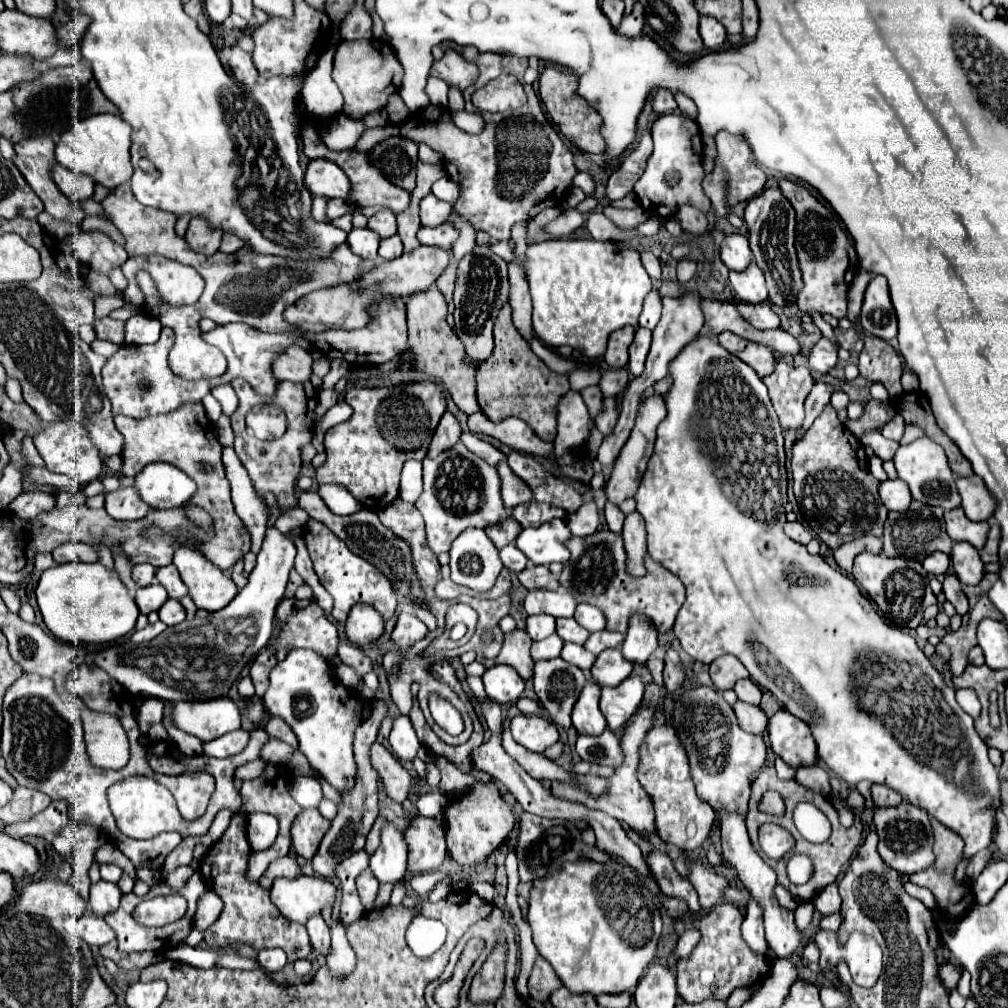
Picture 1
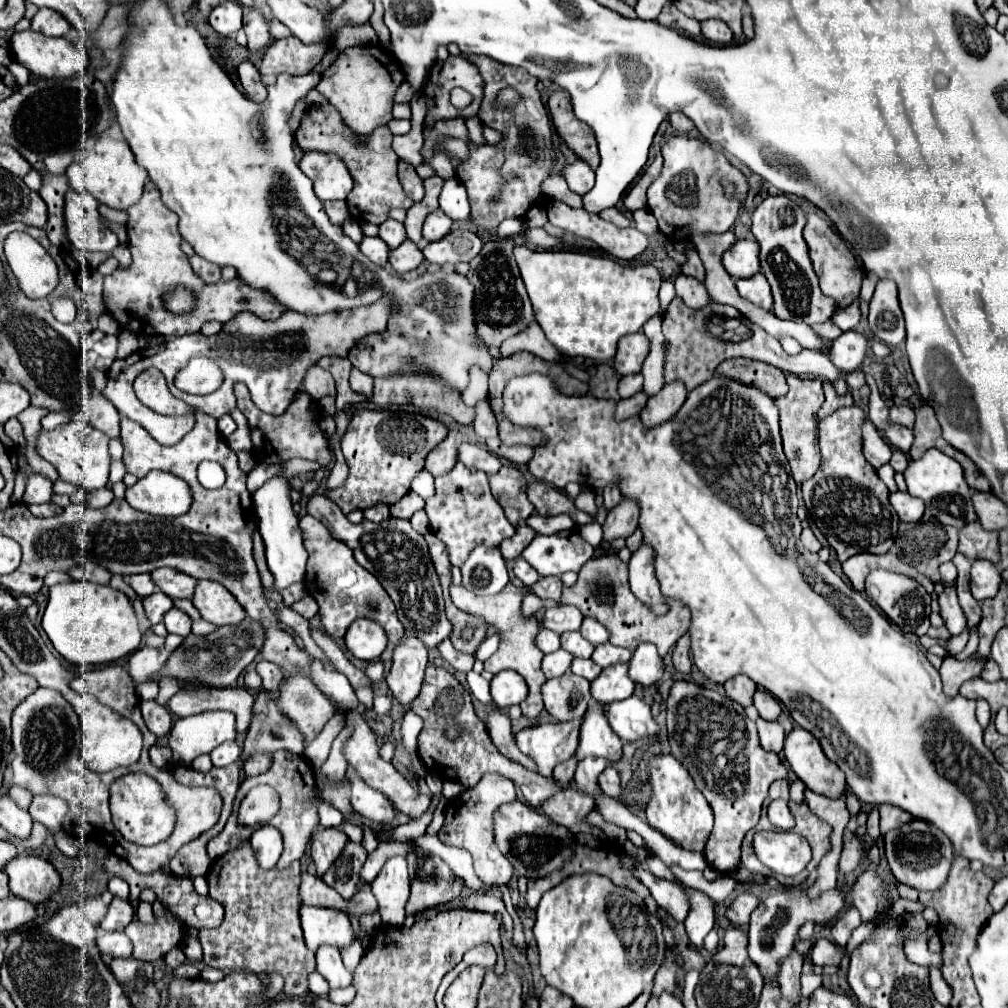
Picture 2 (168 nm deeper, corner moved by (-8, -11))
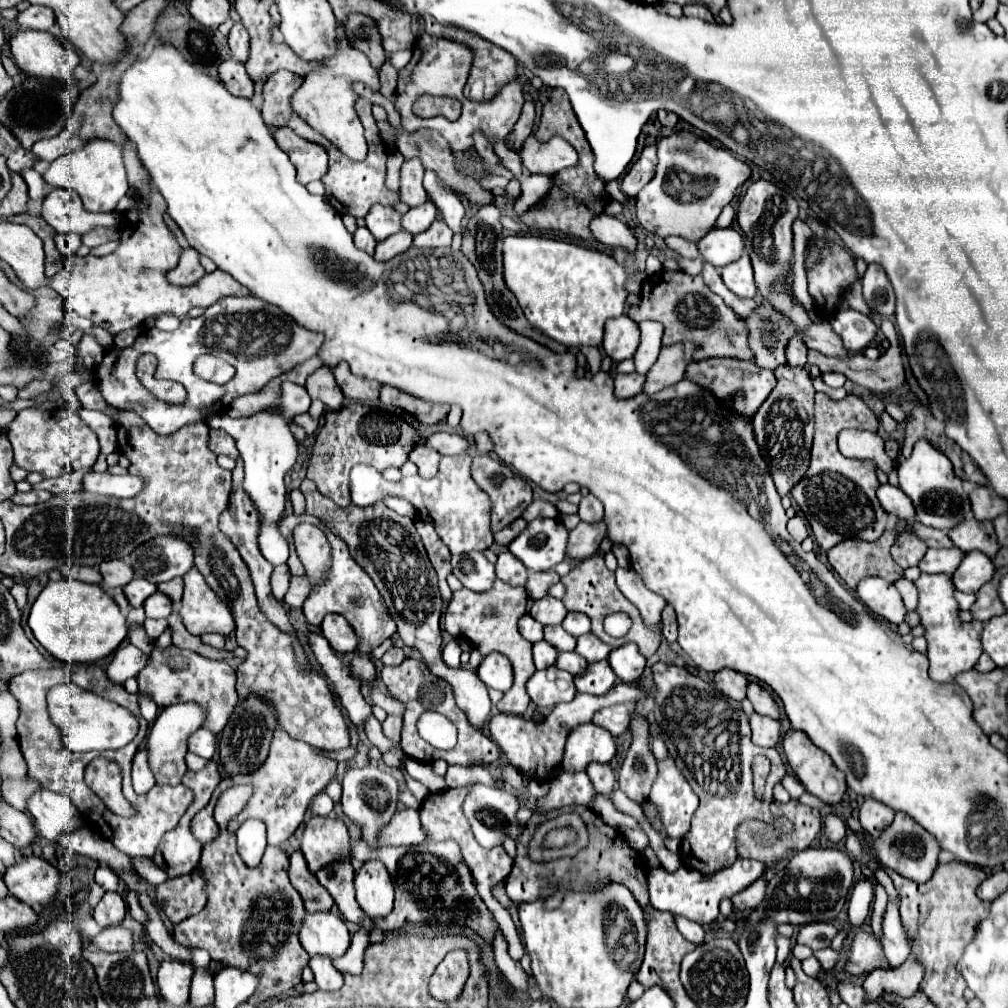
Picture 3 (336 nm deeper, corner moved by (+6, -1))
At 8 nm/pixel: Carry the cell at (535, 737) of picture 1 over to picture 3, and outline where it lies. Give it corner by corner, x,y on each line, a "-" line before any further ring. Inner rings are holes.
614,685
606,695
586,695
586,693
576,693
576,697
568,703
560,703
552,709
552,713
546,717
544,723
536,725
530,719
518,717
518,715
506,715
506,713
496,713
490,719
490,739
500,747
500,751
504,753
506,761
510,765
514,765
516,769
520,769
520,773
528,775
530,779
536,781
552,781
556,777
556,769
562,763
562,755
564,755
564,743
568,733
582,725
588,723
588,717
592,717
598,709
602,707
612,707
612,705
620,705
620,703
630,703
636,705
640,701
644,701
648,697
646,689
640,689
636,685

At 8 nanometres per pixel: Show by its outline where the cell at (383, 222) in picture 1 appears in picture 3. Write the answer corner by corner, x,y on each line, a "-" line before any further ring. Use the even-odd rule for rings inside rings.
372,205
372,209
366,215
366,227
374,235
376,241
384,241
386,237
398,233
402,229
400,225
400,213
394,207
384,205

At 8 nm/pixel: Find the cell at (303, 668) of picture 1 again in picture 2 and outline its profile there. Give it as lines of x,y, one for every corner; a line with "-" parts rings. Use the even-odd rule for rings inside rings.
348,767
346,771
346,781
350,783
350,791
352,791
350,805
358,815
378,825
388,825
394,819
392,803
386,801
382,793
368,787
368,783
362,777
358,777
358,773
352,767

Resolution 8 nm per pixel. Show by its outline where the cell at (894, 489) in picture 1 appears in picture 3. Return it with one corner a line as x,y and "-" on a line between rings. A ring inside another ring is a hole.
880,485
878,487
878,493
876,493
880,505
888,511
888,513
894,513
896,517
900,519
914,519
916,511
914,511
914,505
912,501
906,497
906,493
900,489
900,487
892,487
892,485

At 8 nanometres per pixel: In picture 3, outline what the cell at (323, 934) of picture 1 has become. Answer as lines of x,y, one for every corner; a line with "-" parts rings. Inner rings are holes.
312,957
310,969
314,971
314,981
318,989
322,991
338,991
344,985
344,977
332,967
332,961
328,957

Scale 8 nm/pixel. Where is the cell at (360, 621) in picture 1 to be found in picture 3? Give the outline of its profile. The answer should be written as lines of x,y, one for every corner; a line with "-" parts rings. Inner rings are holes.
326,615
320,627
322,627
322,635
328,639
334,651
352,653
356,649
358,637
342,615

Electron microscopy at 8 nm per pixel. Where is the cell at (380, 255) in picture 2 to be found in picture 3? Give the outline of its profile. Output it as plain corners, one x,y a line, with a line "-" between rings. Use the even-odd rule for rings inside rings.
358,227
356,233
354,233
354,243
358,249
366,251
368,255
374,255
374,247
376,247
376,241
372,237
372,233
366,229
366,227

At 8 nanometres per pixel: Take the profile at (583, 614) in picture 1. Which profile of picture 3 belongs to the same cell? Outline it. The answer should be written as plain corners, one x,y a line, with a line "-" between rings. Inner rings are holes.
570,611
570,613
566,615
566,619
562,621
562,627
564,627
570,635
580,637
580,635
584,635
584,633
590,631
590,619
588,619
588,615
584,615
584,613

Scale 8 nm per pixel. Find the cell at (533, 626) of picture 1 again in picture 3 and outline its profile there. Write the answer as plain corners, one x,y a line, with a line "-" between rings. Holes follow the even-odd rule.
528,613
520,617
518,629
520,629
520,635
522,635
524,639
528,639
530,643
536,643
536,641
542,639
542,625
540,625
536,619
532,619

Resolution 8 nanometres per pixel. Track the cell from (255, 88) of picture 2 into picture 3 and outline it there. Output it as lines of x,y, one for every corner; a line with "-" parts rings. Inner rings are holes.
228,59
228,61
220,63
218,75
220,75
220,81
224,83
224,87
232,95
236,95
236,97
248,97
248,99
254,95
254,81
248,77
244,65

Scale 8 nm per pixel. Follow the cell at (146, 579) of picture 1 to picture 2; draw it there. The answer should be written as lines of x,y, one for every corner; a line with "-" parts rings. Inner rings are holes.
140,573
140,575
130,575
130,577
124,577
124,581
136,591
136,595
140,597
148,597
156,591
156,585
150,577
150,573

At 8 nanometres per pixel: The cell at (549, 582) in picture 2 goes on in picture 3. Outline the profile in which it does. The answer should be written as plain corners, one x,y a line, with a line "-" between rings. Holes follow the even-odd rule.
554,569
550,571
540,571
540,573
530,573
528,583
526,583
526,591
530,599
542,599
548,595
548,589
552,585
556,585
560,581
558,573

